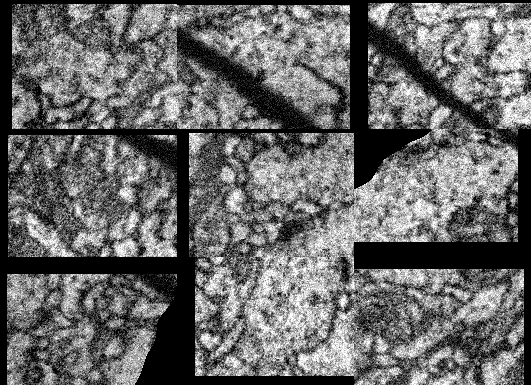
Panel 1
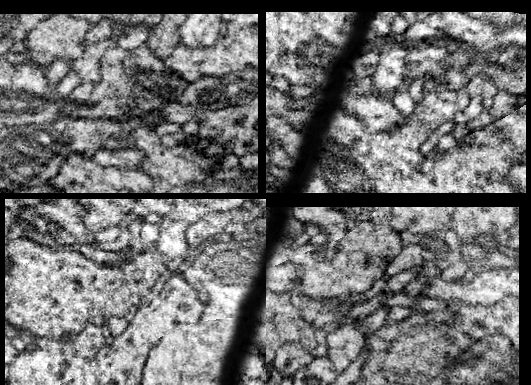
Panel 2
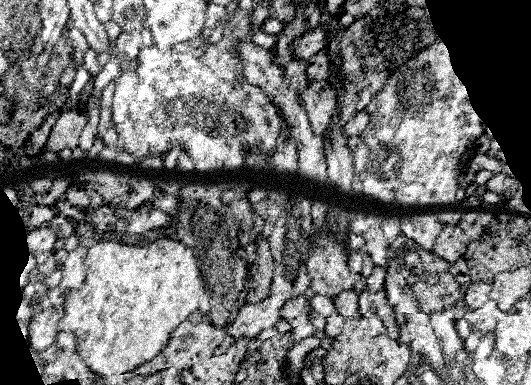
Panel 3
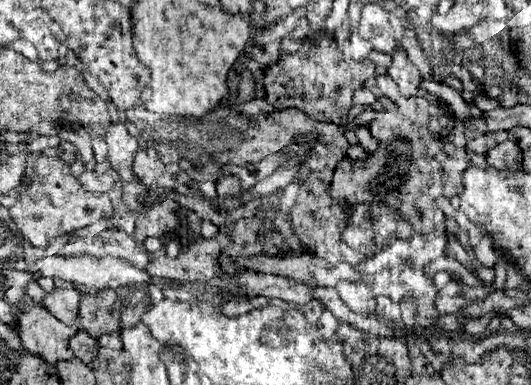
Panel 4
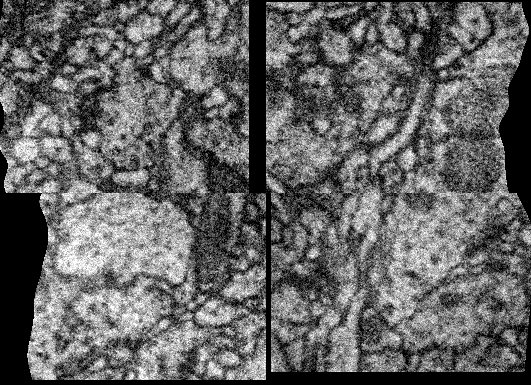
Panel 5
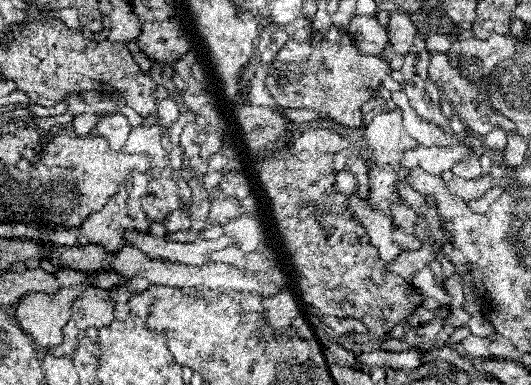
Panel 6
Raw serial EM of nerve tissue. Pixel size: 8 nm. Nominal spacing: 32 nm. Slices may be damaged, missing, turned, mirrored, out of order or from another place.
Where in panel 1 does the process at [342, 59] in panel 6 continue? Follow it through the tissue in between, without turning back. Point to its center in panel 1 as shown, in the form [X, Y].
[14, 301]

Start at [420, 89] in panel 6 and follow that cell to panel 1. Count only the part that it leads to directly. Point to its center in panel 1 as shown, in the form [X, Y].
[174, 110]

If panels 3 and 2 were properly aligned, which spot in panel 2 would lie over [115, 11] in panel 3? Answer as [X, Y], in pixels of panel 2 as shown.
[448, 260]

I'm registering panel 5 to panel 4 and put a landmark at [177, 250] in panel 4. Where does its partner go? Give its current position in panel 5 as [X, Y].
[327, 287]

